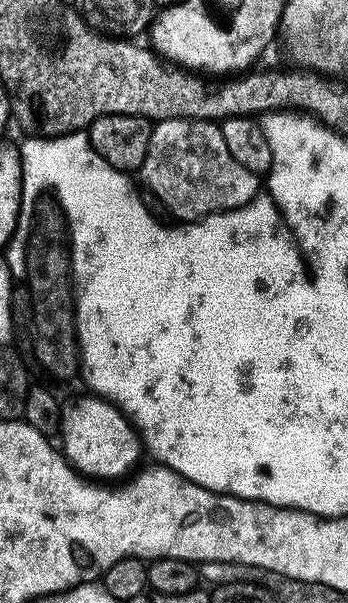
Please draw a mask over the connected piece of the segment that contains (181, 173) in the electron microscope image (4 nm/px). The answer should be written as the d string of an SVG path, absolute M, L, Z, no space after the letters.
M171 117L155 122L150 135L150 147L146 150L146 159L138 173L139 176L144 176L145 187L180 223L198 221L212 213L229 213L231 209L250 204L262 189L262 181L258 174L242 167L242 163L238 163L238 159L230 155L230 147L226 147L222 131L215 120L192 121L188 117Z

